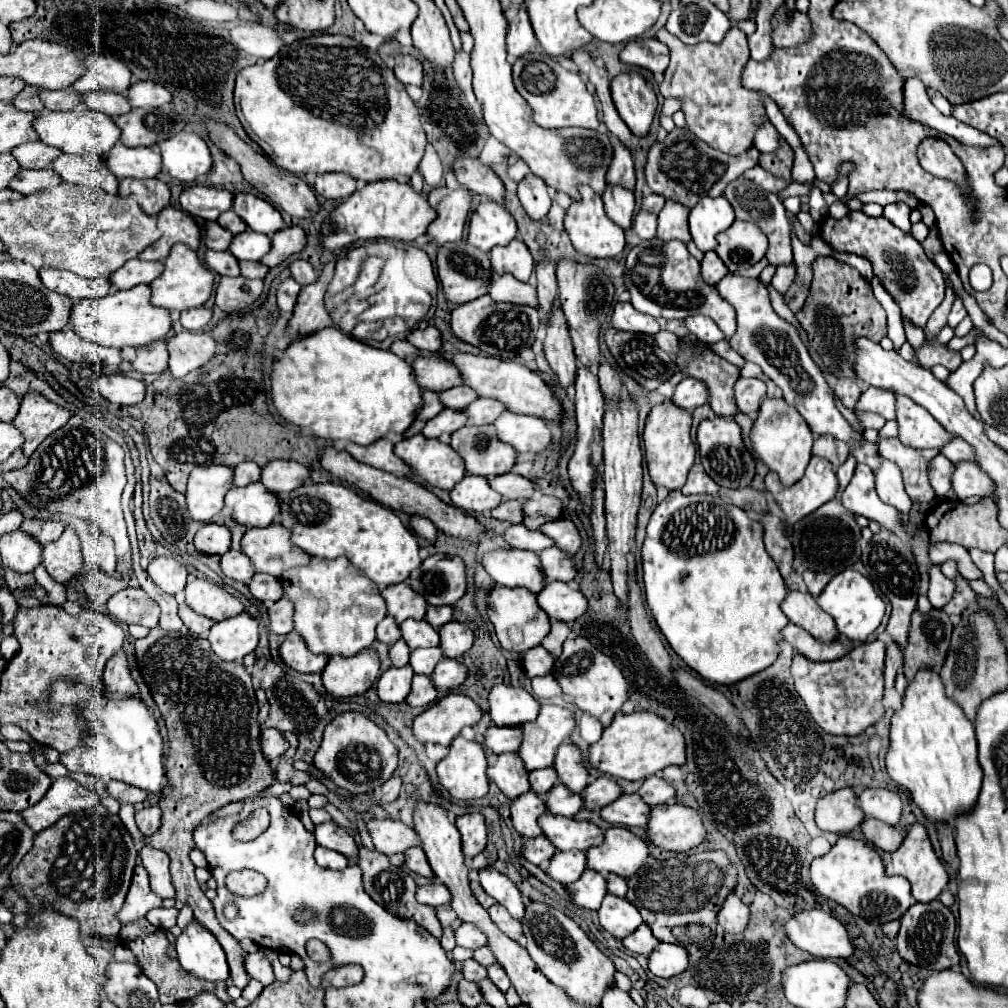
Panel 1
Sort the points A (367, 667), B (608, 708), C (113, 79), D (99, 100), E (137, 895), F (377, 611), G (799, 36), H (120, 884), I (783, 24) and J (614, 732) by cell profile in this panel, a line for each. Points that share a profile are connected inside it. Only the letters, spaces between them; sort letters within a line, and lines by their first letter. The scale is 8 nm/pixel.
A
B
C
D
E
F
G I
H
J

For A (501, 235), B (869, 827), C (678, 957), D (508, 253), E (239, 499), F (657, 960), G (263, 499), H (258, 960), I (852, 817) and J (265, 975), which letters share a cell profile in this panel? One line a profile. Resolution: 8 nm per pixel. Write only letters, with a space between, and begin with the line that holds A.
A
B
C F
D
E G
H J
I

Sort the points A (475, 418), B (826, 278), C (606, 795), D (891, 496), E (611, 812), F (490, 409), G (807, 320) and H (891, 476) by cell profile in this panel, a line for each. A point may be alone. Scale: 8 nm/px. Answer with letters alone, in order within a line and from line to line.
A F
B G
C
D H
E

